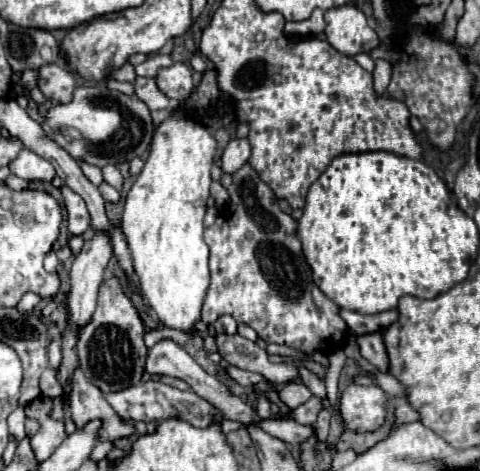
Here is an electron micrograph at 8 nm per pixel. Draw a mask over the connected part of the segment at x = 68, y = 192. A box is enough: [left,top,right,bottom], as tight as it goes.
[62,186,88,234]

